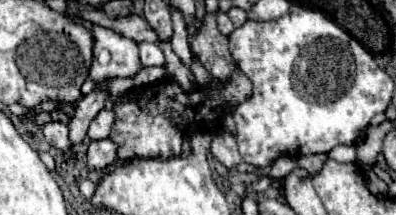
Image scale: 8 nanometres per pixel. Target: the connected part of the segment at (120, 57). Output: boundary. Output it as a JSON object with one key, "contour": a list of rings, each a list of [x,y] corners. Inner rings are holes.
{"contour":[[[80,18],[72,20],[82,22],[94,34],[94,62],[90,68],[90,78],[94,82],[106,78],[134,78],[144,68],[138,56],[138,46],[132,40]]]}

